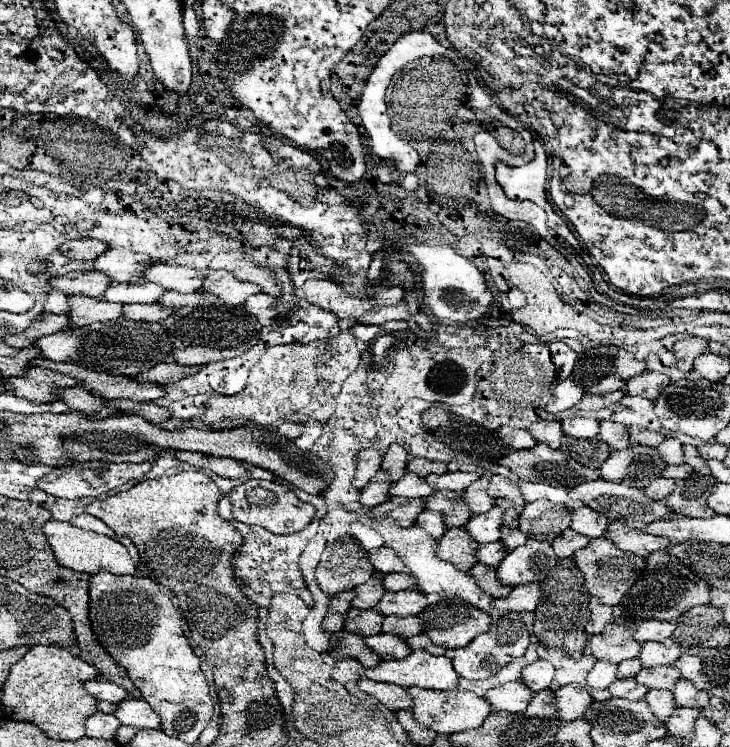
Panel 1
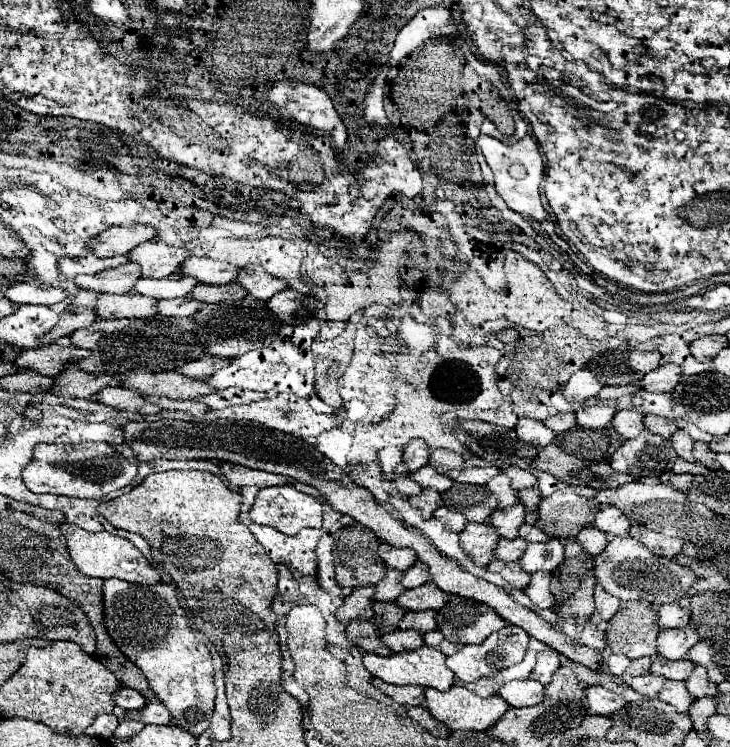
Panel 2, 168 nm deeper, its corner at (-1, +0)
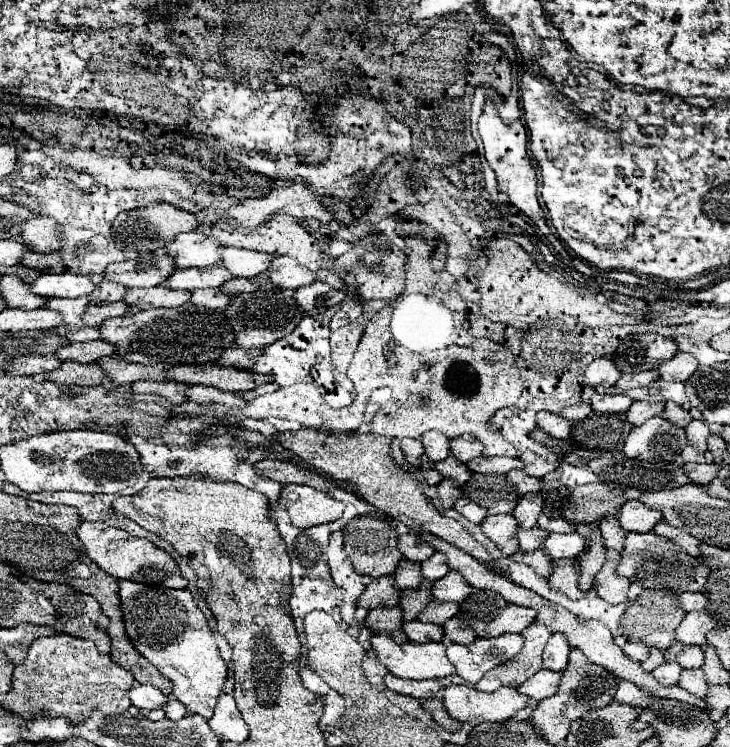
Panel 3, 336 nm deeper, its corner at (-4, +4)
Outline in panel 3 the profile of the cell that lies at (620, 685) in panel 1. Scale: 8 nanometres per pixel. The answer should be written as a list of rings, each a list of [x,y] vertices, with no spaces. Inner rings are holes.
[[[664,663],[664,665],[660,665],[658,669],[654,669],[652,671],[654,673],[654,677],[662,683],[662,685],[676,685],[678,683],[678,677],[680,677],[680,673],[682,673],[682,665],[678,665],[678,663]]]

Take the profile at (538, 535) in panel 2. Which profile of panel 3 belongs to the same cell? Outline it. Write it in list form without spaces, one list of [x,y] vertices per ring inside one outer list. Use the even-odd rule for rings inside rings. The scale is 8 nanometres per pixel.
[[[542,513],[540,519],[538,519],[538,527],[546,529],[548,533],[568,533],[568,531],[574,529],[574,525],[568,523],[566,519],[550,519],[550,517],[546,517],[544,513]]]

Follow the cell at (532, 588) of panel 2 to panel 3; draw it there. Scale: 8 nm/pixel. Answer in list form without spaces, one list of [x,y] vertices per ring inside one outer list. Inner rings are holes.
[[[558,559],[554,561],[554,573],[550,575],[550,587],[562,589],[570,599],[582,599],[586,593],[578,589],[578,561],[576,559]]]

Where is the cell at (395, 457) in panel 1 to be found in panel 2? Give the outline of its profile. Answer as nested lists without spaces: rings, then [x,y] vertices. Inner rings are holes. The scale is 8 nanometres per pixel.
[[[413,439],[413,441],[409,441],[409,445],[405,445],[405,449],[403,449],[403,465],[407,467],[409,473],[413,473],[419,467],[427,465],[427,459],[429,459],[429,449],[427,449],[423,439]]]

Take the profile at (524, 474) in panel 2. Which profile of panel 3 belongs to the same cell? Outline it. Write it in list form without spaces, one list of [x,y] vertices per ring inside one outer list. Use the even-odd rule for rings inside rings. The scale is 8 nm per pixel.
[[[524,451],[524,453],[520,455],[520,459],[524,461],[524,471],[526,471],[528,475],[532,475],[532,477],[538,477],[538,479],[558,467],[558,463],[550,463],[550,461],[546,461],[544,457],[538,457],[538,455],[532,453],[532,451]]]

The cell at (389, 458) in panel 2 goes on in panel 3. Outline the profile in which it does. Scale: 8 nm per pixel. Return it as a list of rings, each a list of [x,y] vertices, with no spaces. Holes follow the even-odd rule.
[[[402,439],[402,441],[400,441],[400,447],[402,447],[406,459],[408,459],[412,465],[418,465],[418,461],[420,461],[420,457],[422,457],[422,453],[424,453],[422,443],[420,443],[418,439]]]

